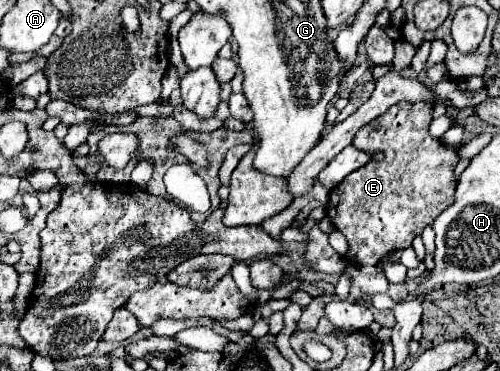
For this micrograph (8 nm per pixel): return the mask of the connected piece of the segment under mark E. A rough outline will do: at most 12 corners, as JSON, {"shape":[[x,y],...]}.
{"shape":[[400,101],[356,133],[380,149],[326,215],[356,265],[410,247],[454,203],[464,145]]}

